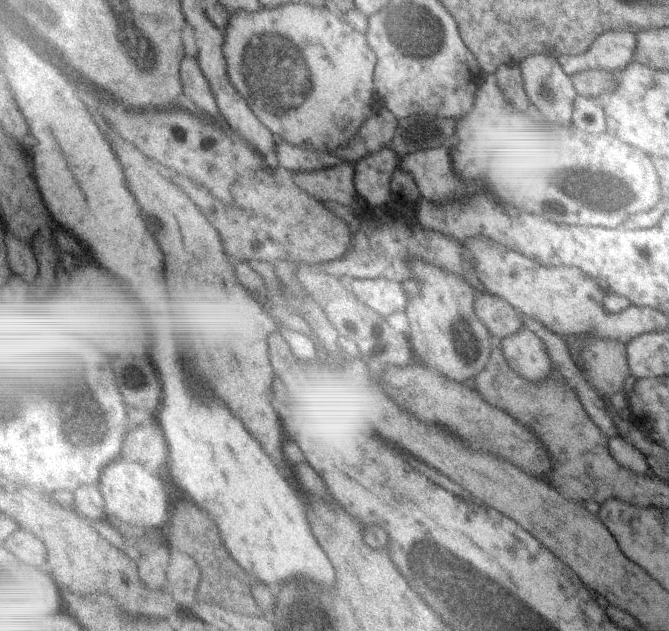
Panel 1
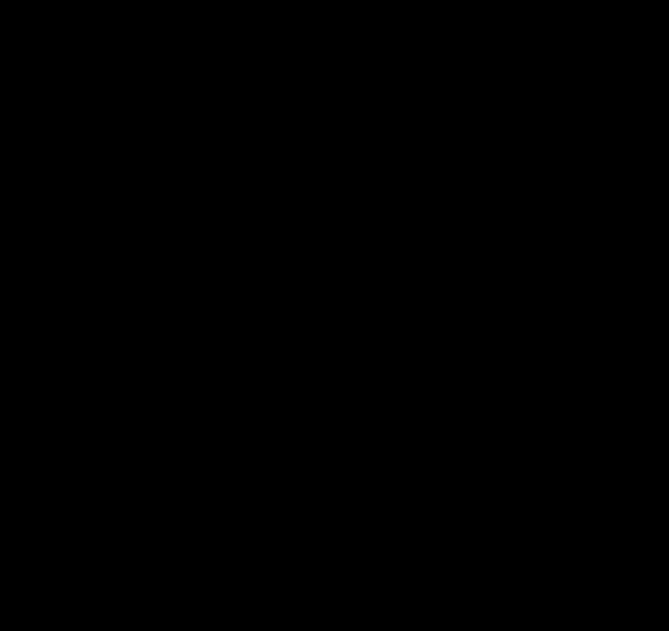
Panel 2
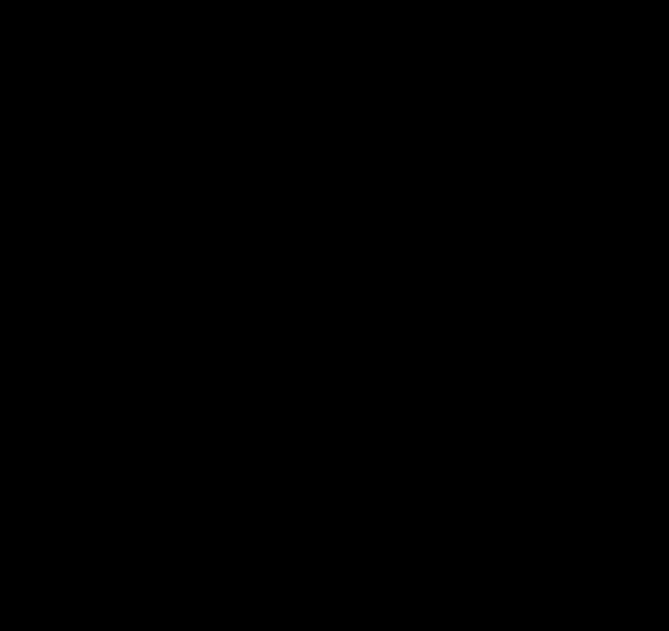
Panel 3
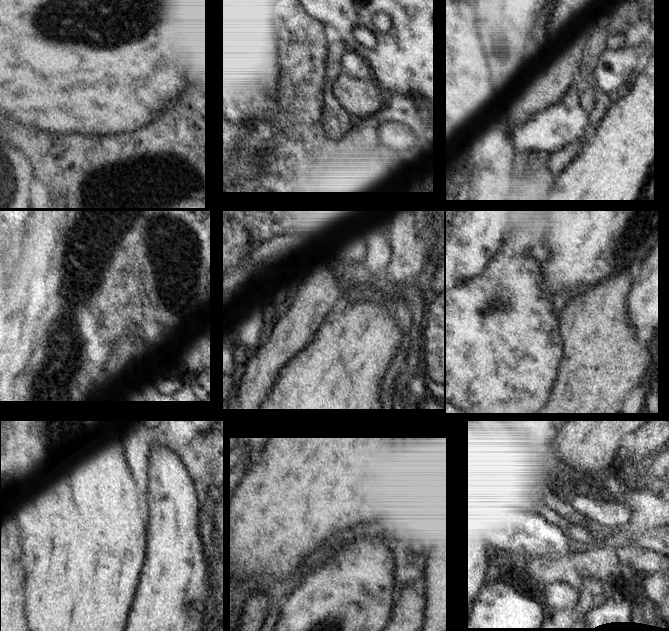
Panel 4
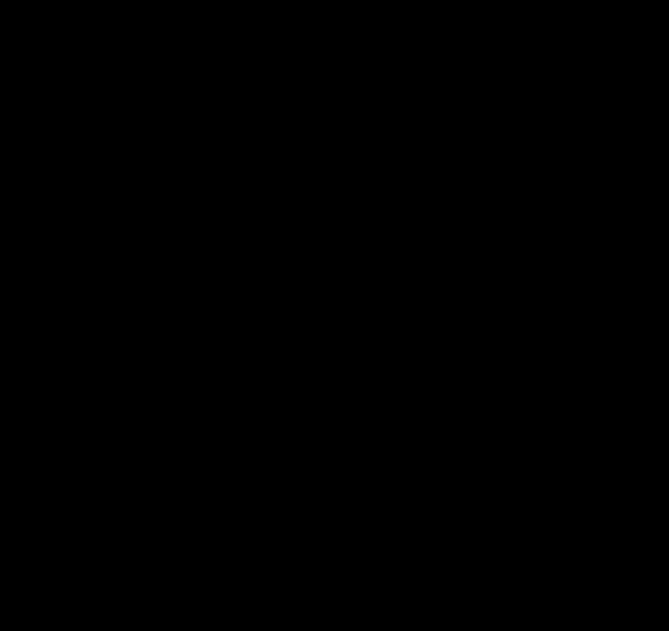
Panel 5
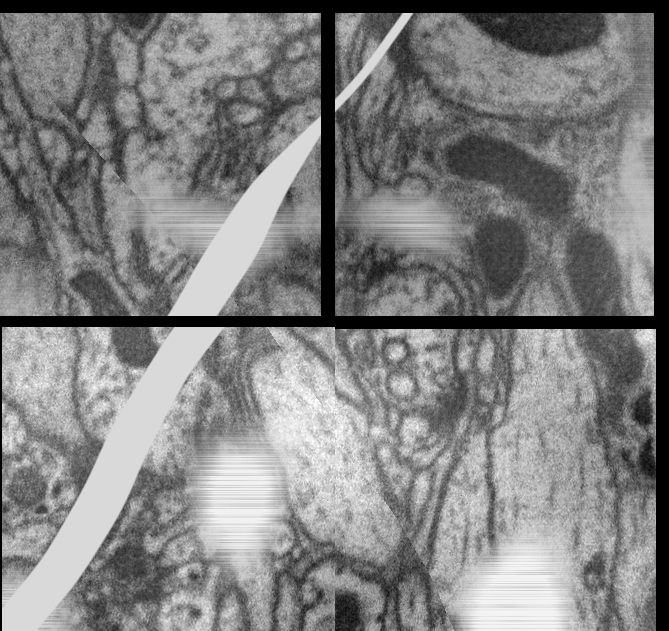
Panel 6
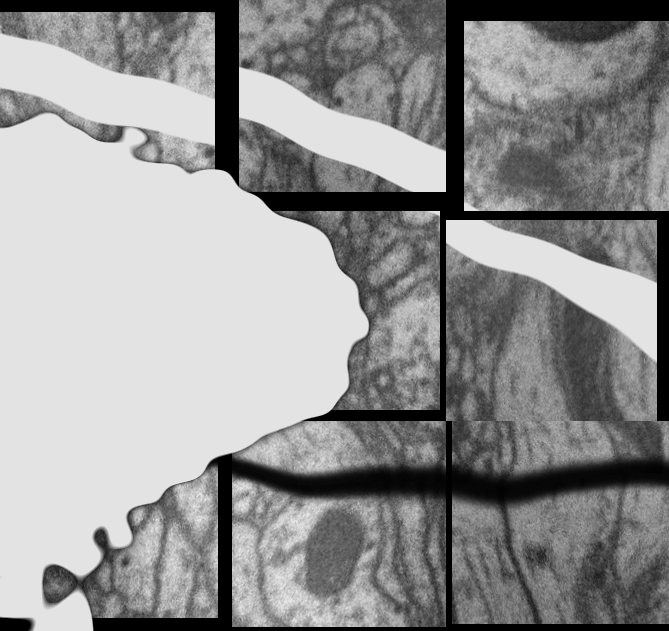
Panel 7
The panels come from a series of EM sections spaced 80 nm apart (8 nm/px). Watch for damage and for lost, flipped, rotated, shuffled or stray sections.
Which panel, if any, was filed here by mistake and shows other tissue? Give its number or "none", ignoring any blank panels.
1

